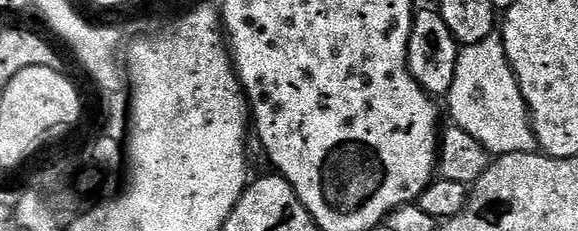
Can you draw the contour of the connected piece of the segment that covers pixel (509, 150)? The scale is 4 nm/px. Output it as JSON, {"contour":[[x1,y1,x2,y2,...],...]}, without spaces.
{"contour":[[493,34,477,44,461,47,454,82,446,97,451,123,478,138,493,157,537,151,534,120,522,98,520,81,512,69,503,39]]}

